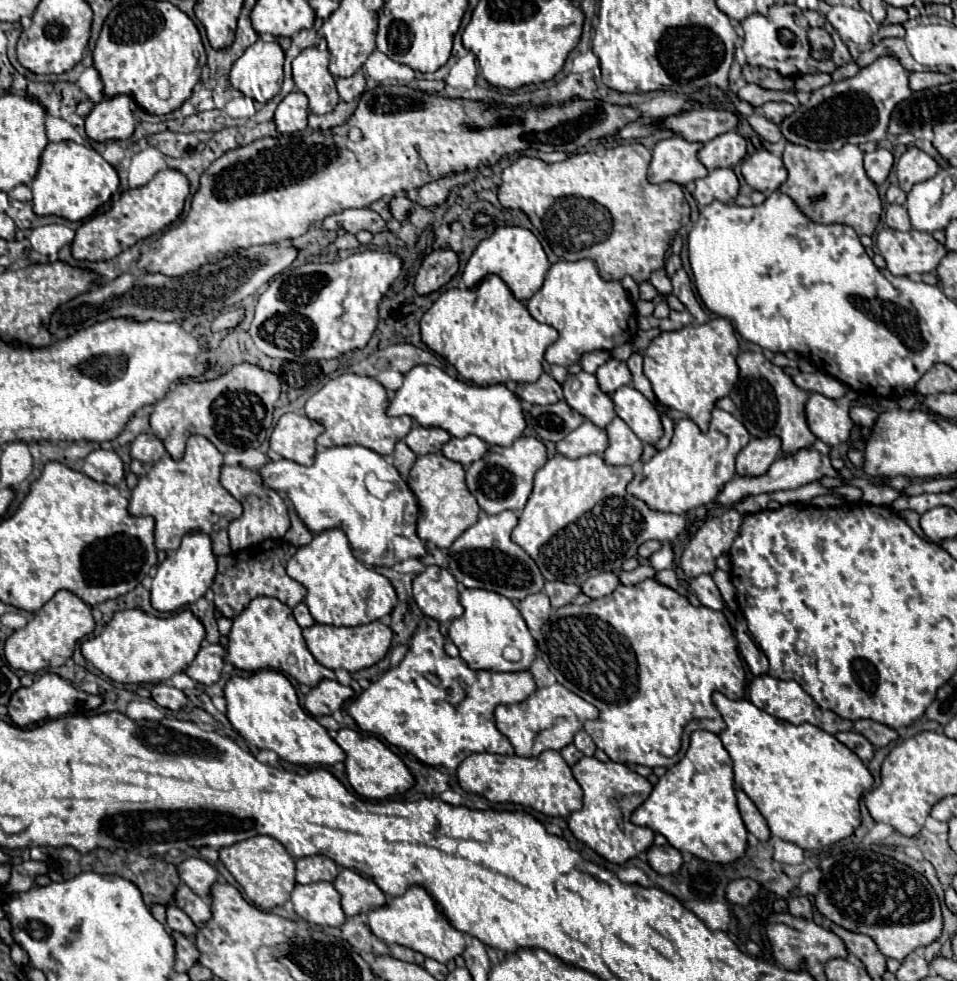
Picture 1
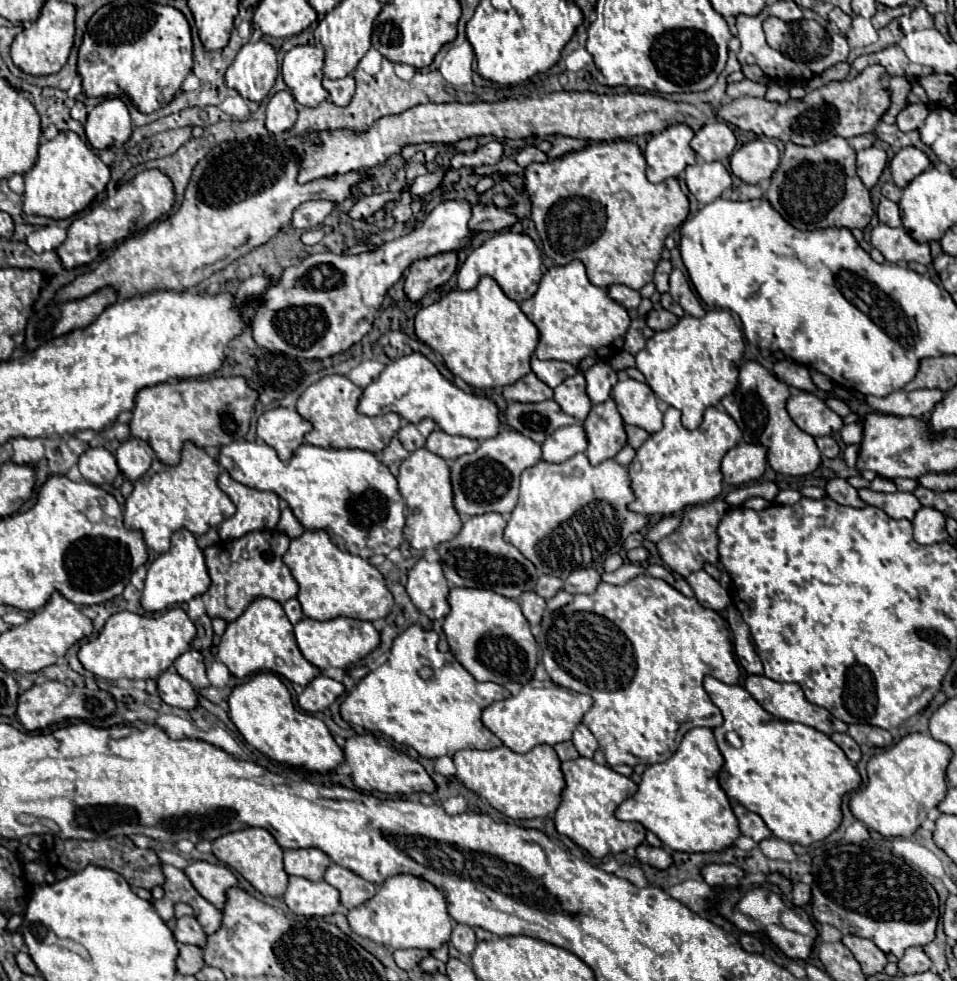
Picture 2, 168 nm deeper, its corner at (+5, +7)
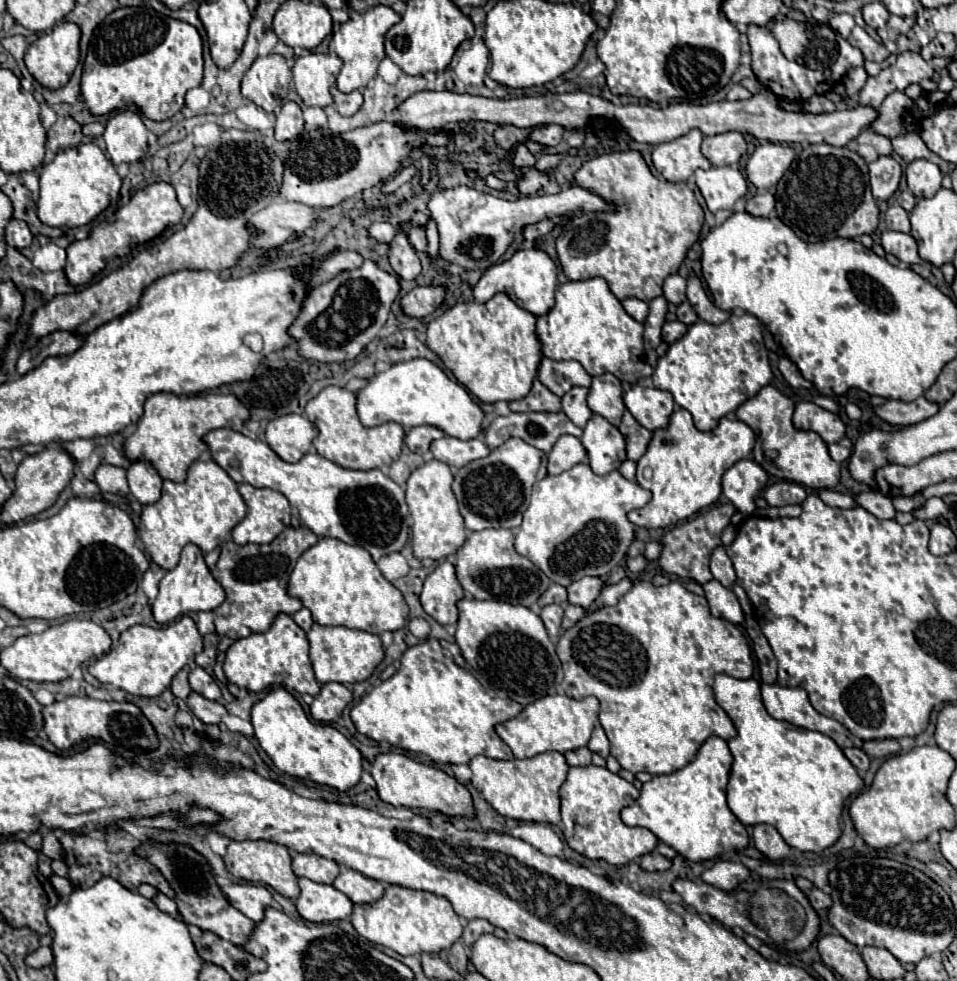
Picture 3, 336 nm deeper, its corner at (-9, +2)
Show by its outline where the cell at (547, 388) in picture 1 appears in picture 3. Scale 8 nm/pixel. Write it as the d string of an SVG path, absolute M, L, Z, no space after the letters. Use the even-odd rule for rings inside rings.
M536 380L528 396L510 402L510 410L512 412L530 412L530 410L534 410L534 412L560 412L562 400L554 392L546 390L546 386L542 386L540 380Z

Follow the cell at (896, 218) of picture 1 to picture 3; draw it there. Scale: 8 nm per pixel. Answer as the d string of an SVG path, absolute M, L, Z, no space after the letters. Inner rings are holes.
M892 204L886 210L886 224L890 230L896 232L910 232L910 220L908 220L908 212L900 206L900 204Z

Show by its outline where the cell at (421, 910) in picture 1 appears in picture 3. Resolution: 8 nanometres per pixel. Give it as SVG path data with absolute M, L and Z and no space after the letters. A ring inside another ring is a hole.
M386 884L386 892L380 900L364 906L354 906L352 926L366 940L388 946L402 956L414 956L422 952L440 952L450 948L462 936L462 924L452 904L424 890L412 890Z

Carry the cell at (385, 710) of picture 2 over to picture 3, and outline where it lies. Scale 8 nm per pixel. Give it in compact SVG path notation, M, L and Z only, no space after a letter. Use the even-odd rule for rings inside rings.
M428 638L416 646L410 646L402 656L400 670L384 680L380 686L372 688L350 712L356 730L376 742L386 740L392 746L402 750L410 750L416 754L430 756L440 764L468 764L474 756L484 754L496 760L512 760L514 754L508 744L496 734L494 726L504 722L506 718L514 718L522 710L522 706L512 698L502 698L492 690L484 690L484 686L474 678L472 670L460 668L454 664L450 650L442 648L436 638Z

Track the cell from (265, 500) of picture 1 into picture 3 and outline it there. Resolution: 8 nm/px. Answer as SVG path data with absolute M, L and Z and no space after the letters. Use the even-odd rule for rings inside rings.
M238 484L238 492L248 506L248 514L232 530L236 544L266 544L290 526L290 502L284 494L250 484Z

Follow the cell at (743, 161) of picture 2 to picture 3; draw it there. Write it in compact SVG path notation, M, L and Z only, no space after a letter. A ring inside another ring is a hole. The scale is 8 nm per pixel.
M760 144L746 164L746 176L758 190L770 190L778 184L782 174L790 168L794 150L784 144Z

